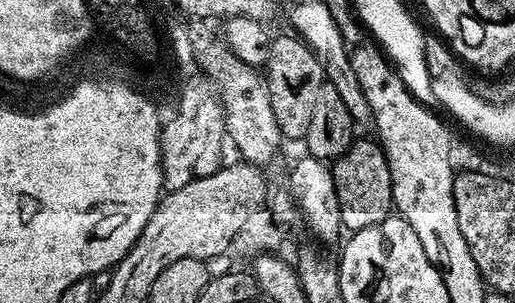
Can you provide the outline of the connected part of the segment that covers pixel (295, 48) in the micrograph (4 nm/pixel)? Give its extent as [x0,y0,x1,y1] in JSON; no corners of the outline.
[266,34,326,140]

